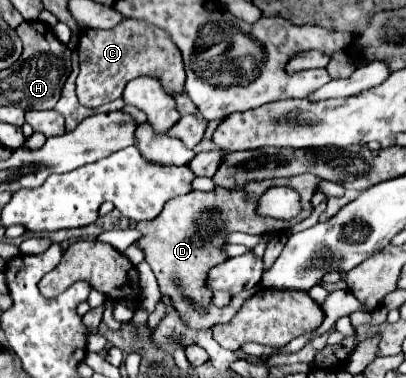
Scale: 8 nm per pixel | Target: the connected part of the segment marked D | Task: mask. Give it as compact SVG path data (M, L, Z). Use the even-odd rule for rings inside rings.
M299 174L299 176L293 176L293 178L273 178L273 180L253 182L253 184L247 184L247 192L251 194L251 202L243 200L243 194L245 194L243 190L227 190L227 188L219 188L219 186L211 192L193 190L193 192L189 192L189 196L179 196L179 198L169 200L165 204L163 212L155 220L137 224L137 228L143 232L143 238L137 244L143 248L145 260L149 262L149 266L151 266L151 270L153 270L157 282L159 282L161 292L167 298L171 298L175 310L181 314L181 320L189 328L207 330L217 322L229 322L237 314L241 304L260 290L260 286L257 285L251 290L242 291L236 295L235 302L230 302L229 306L225 306L225 308L217 308L217 306L211 304L213 292L207 288L207 274L213 266L217 266L225 260L225 254L221 252L221 246L225 244L221 228L225 228L225 234L227 232L247 232L247 234L255 234L255 236L261 236L261 234L271 232L271 230L285 232L297 220L301 222L303 218L307 218L311 214L309 200L315 194L317 184L319 184L319 178L313 176L313 174ZM271 186L289 186L289 188L293 188L301 194L301 212L295 220L279 222L279 220L273 220L273 218L257 216L257 198ZM173 278L181 280L181 288L177 288L173 284ZM181 292L185 292L197 304L205 306L207 314L199 314L197 310L193 310L189 306L189 302L181 298Z

